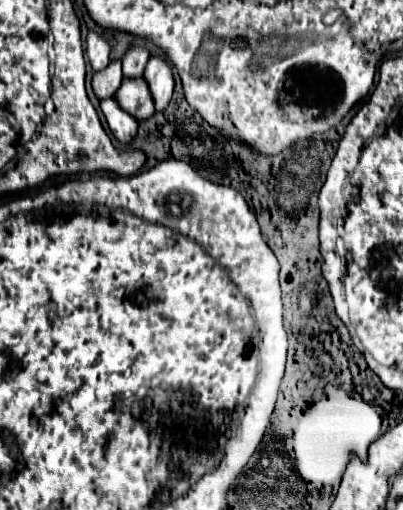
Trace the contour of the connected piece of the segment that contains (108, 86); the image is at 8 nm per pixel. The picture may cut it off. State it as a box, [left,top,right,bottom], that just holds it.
[93,59,123,99]

